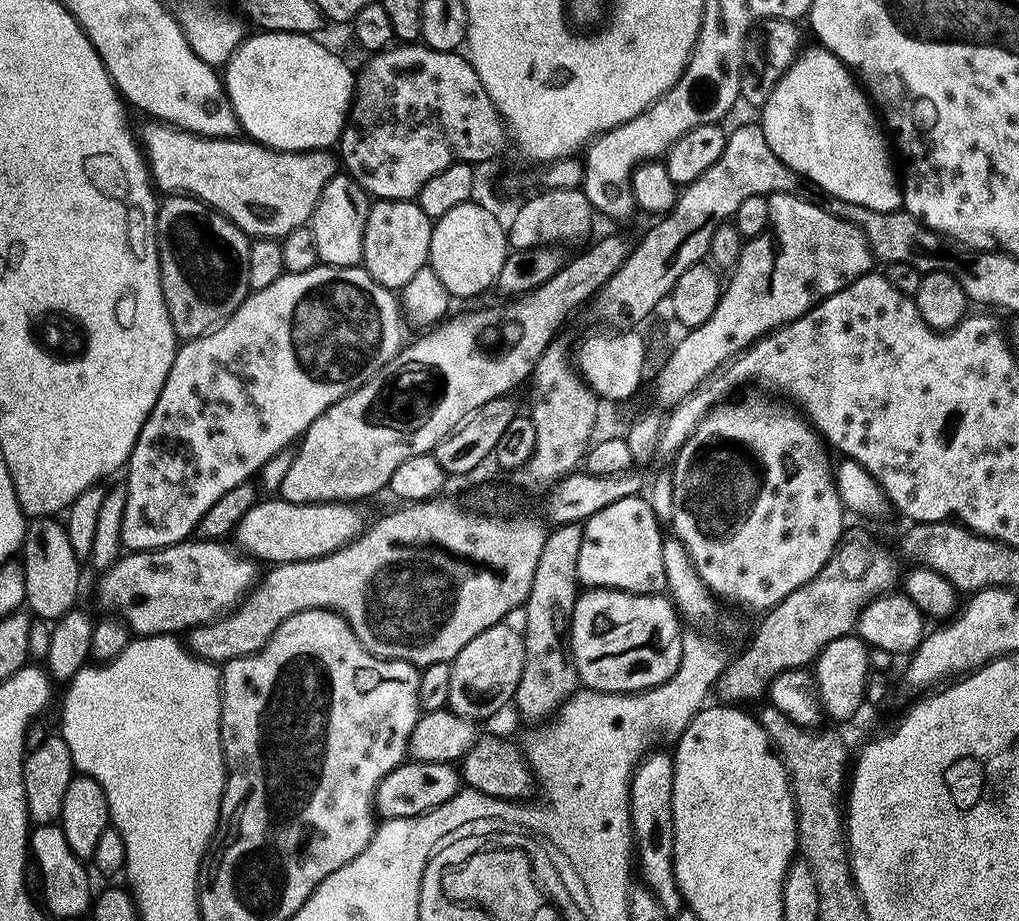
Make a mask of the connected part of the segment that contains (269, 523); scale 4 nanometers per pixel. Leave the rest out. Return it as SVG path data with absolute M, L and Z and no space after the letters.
M283 498L275 499L261 499L253 504L234 529L234 537L241 544L239 547L260 562L272 560L268 562L278 565L325 556L356 539L366 524L356 509L359 507L352 502L291 504Z

